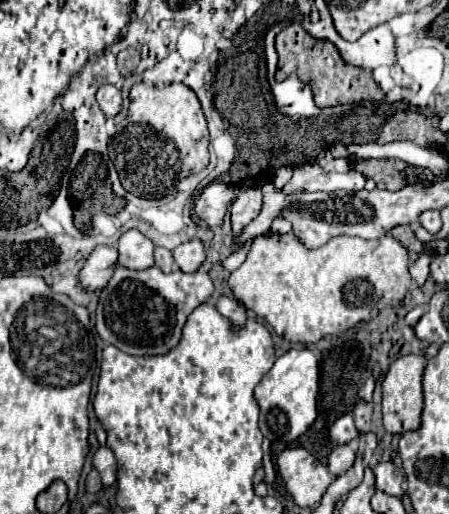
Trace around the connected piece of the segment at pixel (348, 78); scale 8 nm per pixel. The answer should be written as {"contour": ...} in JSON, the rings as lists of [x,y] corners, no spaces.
{"contour":[[[293,23],[293,25],[285,27],[277,35],[275,47],[277,47],[277,53],[279,53],[277,79],[283,81],[285,75],[297,73],[297,77],[301,81],[311,85],[317,107],[331,107],[331,105],[343,105],[343,103],[359,103],[359,101],[365,101],[365,99],[373,99],[373,101],[385,99],[385,93],[375,83],[375,79],[373,79],[373,75],[369,71],[345,63],[341,59],[341,55],[337,53],[337,47],[331,41],[321,41],[321,39],[311,37],[309,33],[305,33],[305,29],[299,23]]]}

